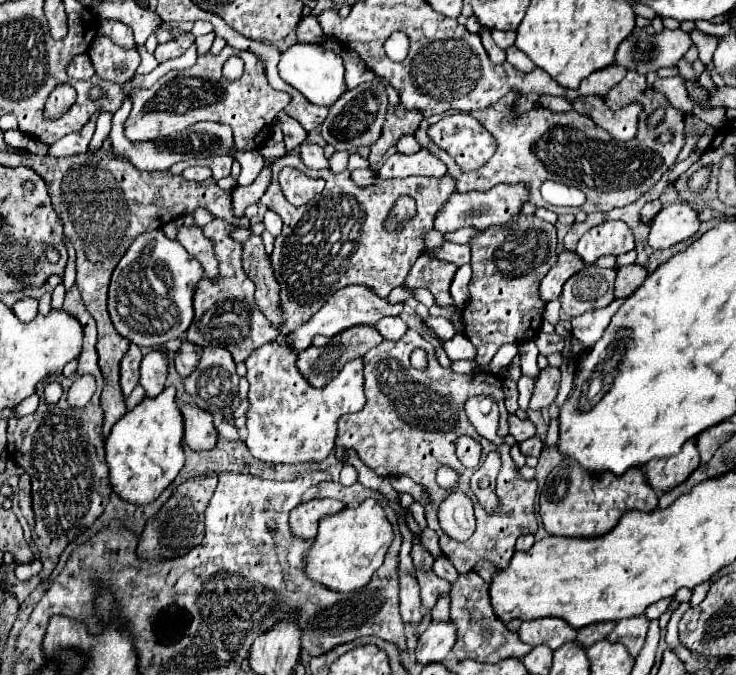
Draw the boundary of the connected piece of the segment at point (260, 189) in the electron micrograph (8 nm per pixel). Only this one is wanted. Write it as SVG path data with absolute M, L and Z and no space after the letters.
M271 163L265 165L259 173L259 177L247 185L247 187L235 187L231 191L231 211L235 219L241 219L245 215L245 209L253 203L257 203L261 199L261 195L267 191L267 187L271 185Z

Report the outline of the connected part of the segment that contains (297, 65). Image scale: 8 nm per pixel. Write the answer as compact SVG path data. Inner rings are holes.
M295 43L287 51L283 51L279 61L279 75L285 83L295 87L309 103L319 107L331 107L347 91L345 67L341 57L315 43Z

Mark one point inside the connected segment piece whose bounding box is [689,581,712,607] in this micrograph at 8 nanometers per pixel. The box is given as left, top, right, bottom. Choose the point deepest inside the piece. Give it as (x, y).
(699, 593)

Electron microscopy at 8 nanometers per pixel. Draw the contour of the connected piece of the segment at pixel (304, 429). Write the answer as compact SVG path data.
M275 341L275 343L265 343L263 347L259 347L257 351L253 351L249 357L247 357L247 381L251 383L249 387L249 411L247 411L247 439L245 439L245 445L247 449L251 451L253 457L257 457L259 461L267 461L267 463L285 463L285 465L297 465L297 463L307 463L307 461L323 461L327 459L333 449L335 449L335 437L337 437L337 419L345 413L353 413L353 411L359 411L365 403L365 395L363 395L363 361L361 359L355 359L355 361L349 361L341 371L339 375L325 387L317 389L313 385L309 385L309 381L301 375L301 371L297 369L297 353L289 347L283 347L283 343Z

